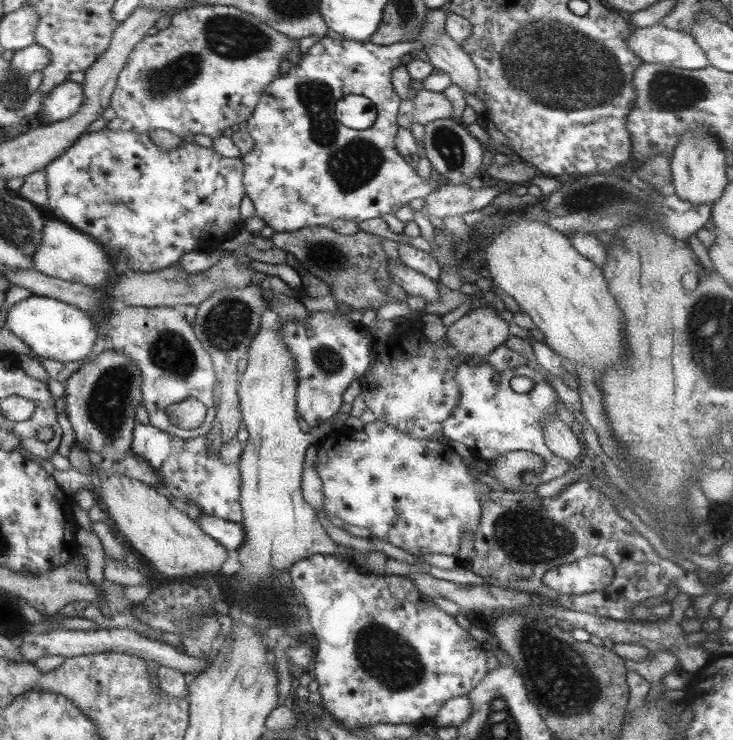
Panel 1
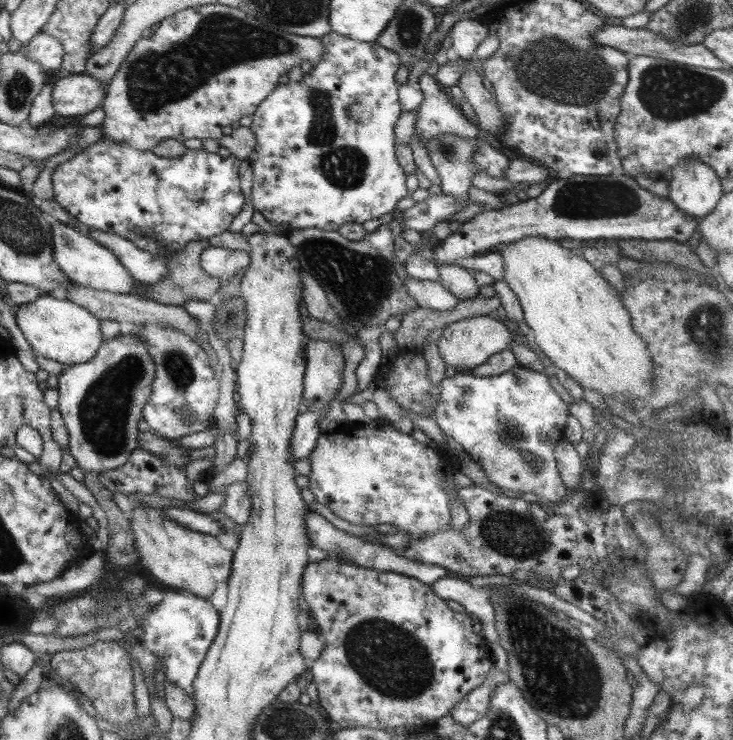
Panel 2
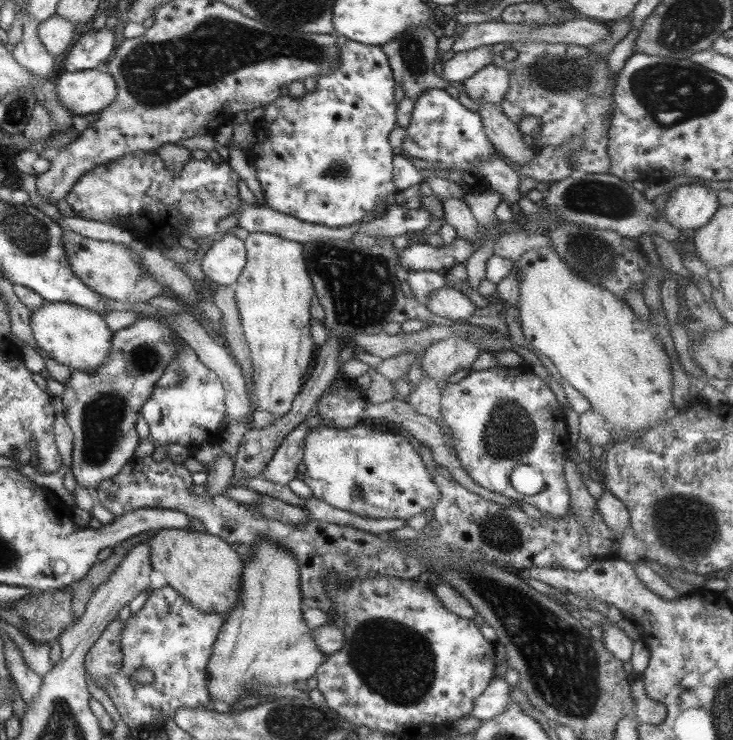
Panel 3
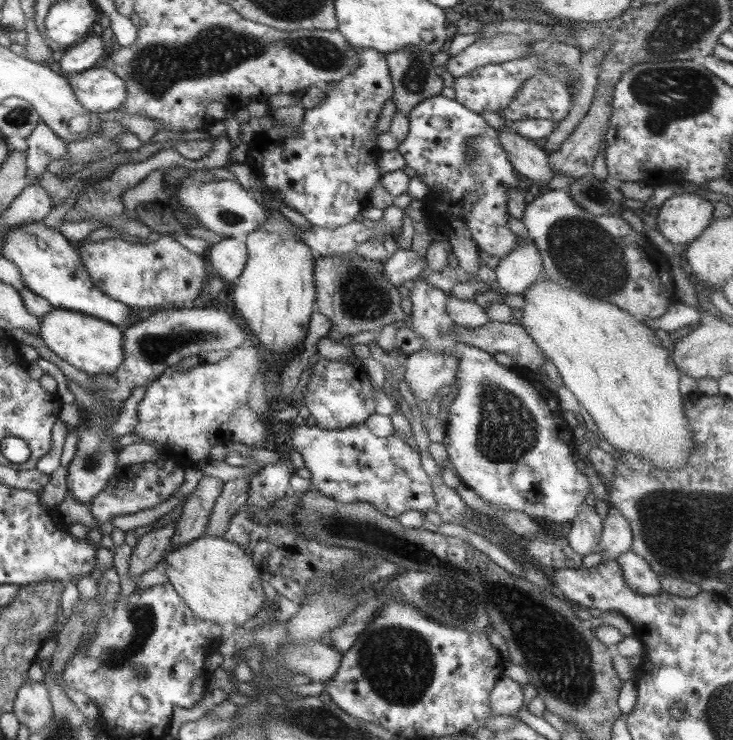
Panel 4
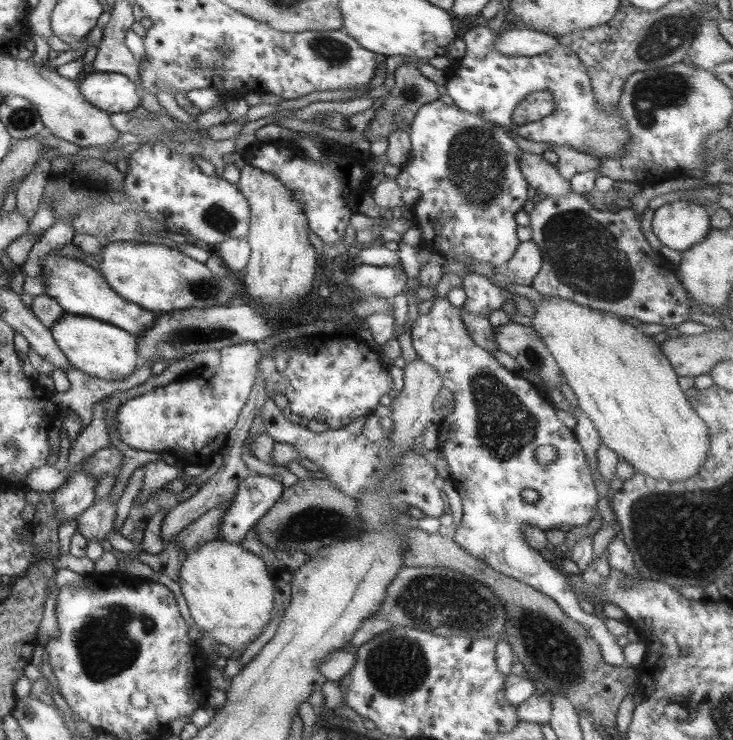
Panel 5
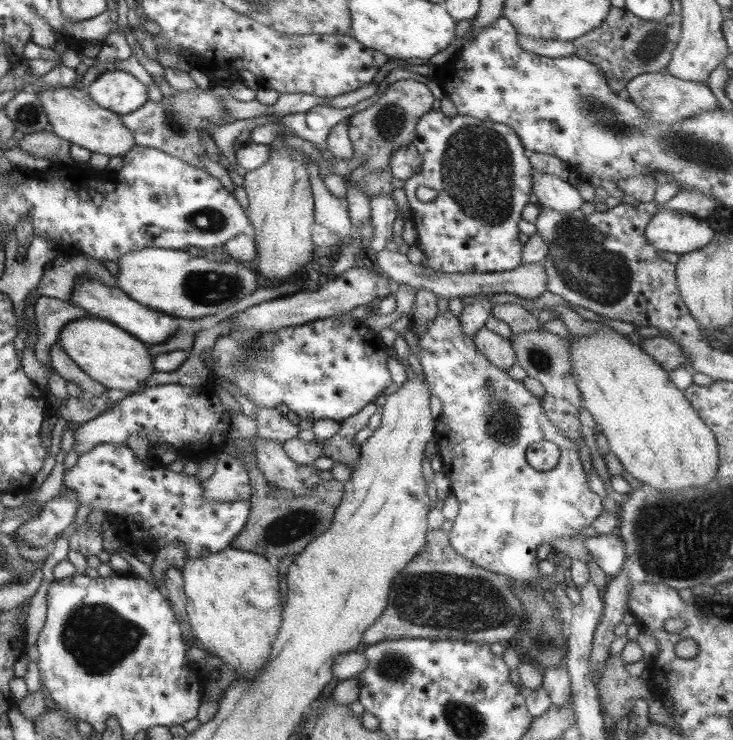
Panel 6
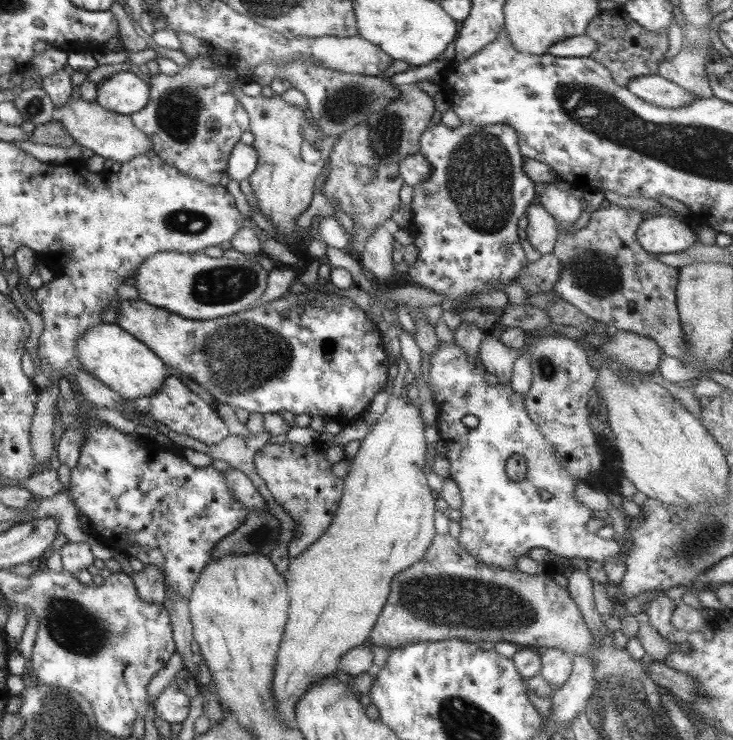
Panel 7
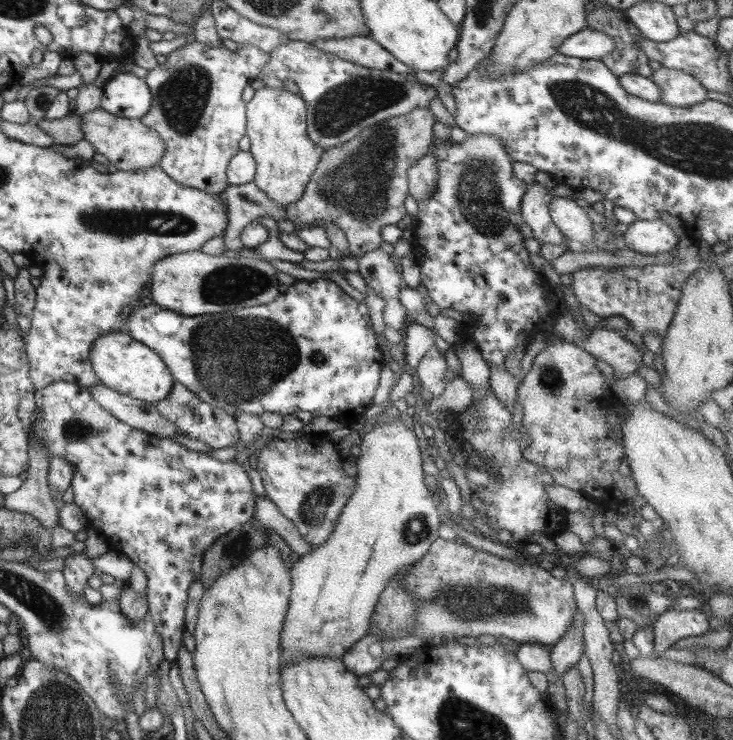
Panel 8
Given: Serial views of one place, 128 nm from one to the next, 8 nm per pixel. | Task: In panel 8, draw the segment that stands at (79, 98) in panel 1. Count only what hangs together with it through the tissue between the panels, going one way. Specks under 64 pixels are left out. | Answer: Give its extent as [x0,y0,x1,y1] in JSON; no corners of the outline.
[100,73,151,119]

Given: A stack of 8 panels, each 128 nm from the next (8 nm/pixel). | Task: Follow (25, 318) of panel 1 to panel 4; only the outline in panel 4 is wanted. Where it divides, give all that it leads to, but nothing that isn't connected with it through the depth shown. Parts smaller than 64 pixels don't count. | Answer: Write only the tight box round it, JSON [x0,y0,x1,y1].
[39,308,123,376]

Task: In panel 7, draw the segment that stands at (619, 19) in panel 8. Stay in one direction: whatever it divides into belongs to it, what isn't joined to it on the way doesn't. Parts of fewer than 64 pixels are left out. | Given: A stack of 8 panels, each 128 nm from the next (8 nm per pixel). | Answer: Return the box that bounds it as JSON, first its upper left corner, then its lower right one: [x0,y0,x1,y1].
[585,5,667,87]

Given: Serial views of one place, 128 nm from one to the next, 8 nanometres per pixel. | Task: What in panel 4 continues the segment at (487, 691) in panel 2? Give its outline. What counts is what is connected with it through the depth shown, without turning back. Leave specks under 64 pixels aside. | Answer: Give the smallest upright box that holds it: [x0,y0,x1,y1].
[488,677,523,715]

